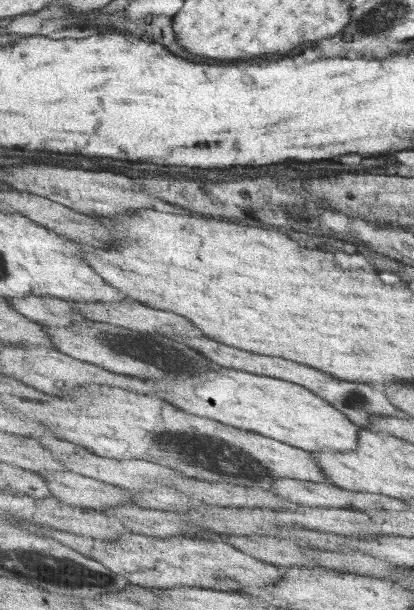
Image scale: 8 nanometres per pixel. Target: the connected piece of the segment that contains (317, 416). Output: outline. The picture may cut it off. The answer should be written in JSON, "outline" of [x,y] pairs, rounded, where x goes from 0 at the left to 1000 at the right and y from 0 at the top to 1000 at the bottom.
{"outline":[[[529,603],[449,621],[355,625],[391,654],[469,680],[614,707],[746,741],[865,738],[872,703],[829,672],[766,649],[751,638],[696,623],[618,615],[601,608]]]}

